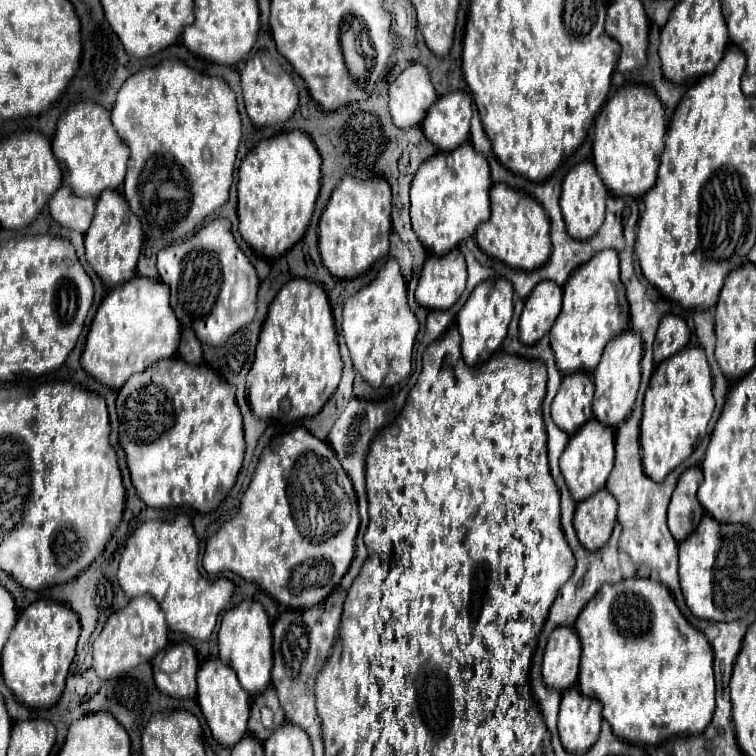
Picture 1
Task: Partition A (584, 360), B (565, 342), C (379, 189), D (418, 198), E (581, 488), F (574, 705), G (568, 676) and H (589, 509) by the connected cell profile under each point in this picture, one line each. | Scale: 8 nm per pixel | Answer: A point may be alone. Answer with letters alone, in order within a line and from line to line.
A B
C
D
E
F
G
H

